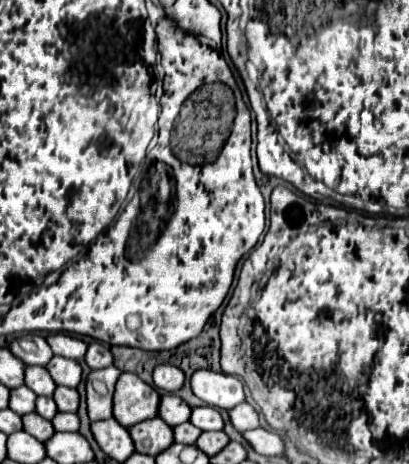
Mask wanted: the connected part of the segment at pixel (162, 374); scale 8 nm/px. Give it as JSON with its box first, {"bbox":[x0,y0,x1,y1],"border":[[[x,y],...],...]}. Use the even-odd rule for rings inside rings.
{"bbox":[153,364,185,392],"border":[[[163,364],[163,366],[157,366],[153,370],[153,382],[157,388],[161,388],[165,392],[179,392],[185,384],[185,374],[177,366]],[[159,384],[177,384],[177,386],[159,386]]]}

